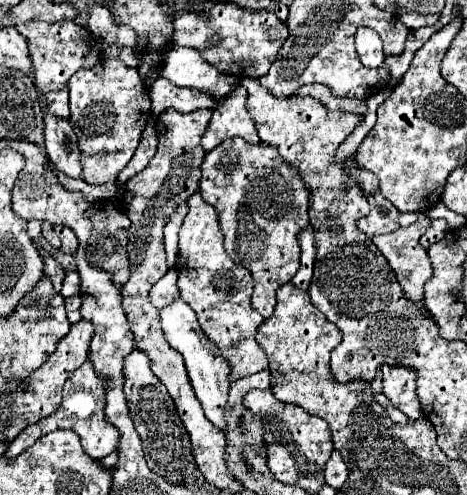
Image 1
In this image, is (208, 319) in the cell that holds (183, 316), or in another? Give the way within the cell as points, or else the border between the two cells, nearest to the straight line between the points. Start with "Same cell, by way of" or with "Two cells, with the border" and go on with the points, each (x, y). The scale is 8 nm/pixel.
Two cells, with the border (180, 298), (184, 299), (185, 303), (188, 303), (189, 307), (193, 309), (203, 333), (211, 341), (214, 341), (214, 344), (217, 346)

